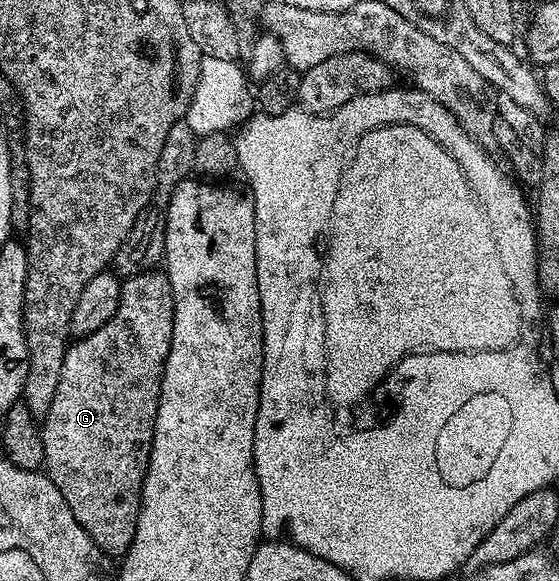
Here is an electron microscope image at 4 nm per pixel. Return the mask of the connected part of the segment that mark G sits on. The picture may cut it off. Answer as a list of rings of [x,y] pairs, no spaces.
[[[152,270],[128,276],[122,285],[117,314],[113,314],[101,330],[93,330],[93,334],[80,336],[68,343],[65,363],[61,366],[61,382],[57,382],[57,394],[53,394],[53,406],[49,406],[49,414],[41,420],[45,474],[53,486],[61,490],[65,502],[69,502],[73,518],[85,526],[85,534],[93,538],[95,545],[108,558],[126,556],[137,530],[143,483],[161,398],[161,382],[173,338],[175,309],[166,271]]]

